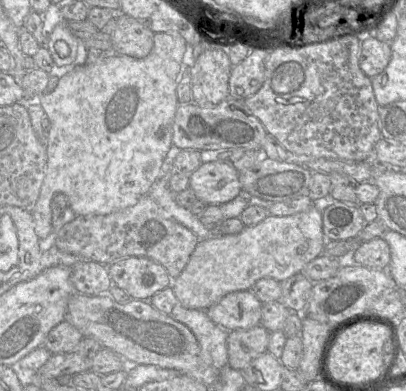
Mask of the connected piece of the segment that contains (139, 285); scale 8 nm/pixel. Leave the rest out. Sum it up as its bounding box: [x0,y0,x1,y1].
[106,257,173,301]

